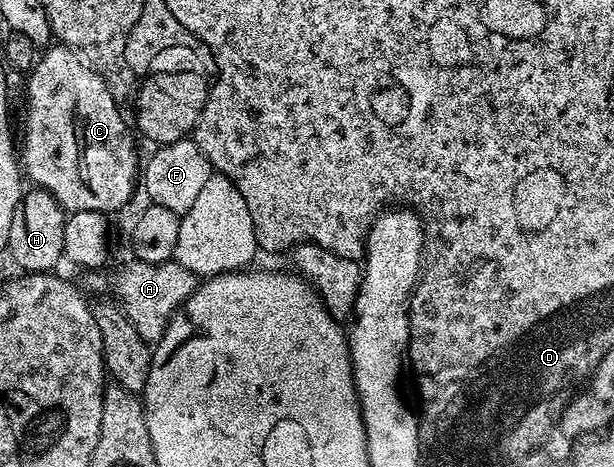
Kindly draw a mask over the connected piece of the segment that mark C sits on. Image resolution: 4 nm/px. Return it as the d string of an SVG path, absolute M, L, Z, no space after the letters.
M56 43L56 44L53 44L51 47L45 48L43 50L43 52L41 52L39 54L36 64L32 66L30 72L27 74L27 77L26 77L26 92L27 91L28 91L28 122L26 122L24 125L24 146L22 146L22 147L19 146L19 149L18 149L18 160L22 166L23 176L25 178L27 178L27 180L29 177L29 179L32 180L31 184L33 186L42 187L50 195L54 195L54 199L69 214L76 213L76 212L94 211L94 212L100 212L105 215L112 215L112 212L114 212L115 209L122 208L123 205L126 204L127 201L131 199L132 192L134 192L135 189L138 189L138 165L137 165L137 169L136 169L136 145L134 142L132 142L133 130L130 128L130 125L129 125L130 130L128 130L128 125L126 122L124 122L124 117L122 114L120 114L119 107L116 106L116 104L118 104L117 98L114 96L112 90L109 89L107 81L105 81L104 78L101 77L100 74L97 73L96 70L93 69L92 66L88 64L88 62L83 61L83 59L80 58L80 56L78 54L76 54L75 49L69 49L67 45L62 45L62 44Z

